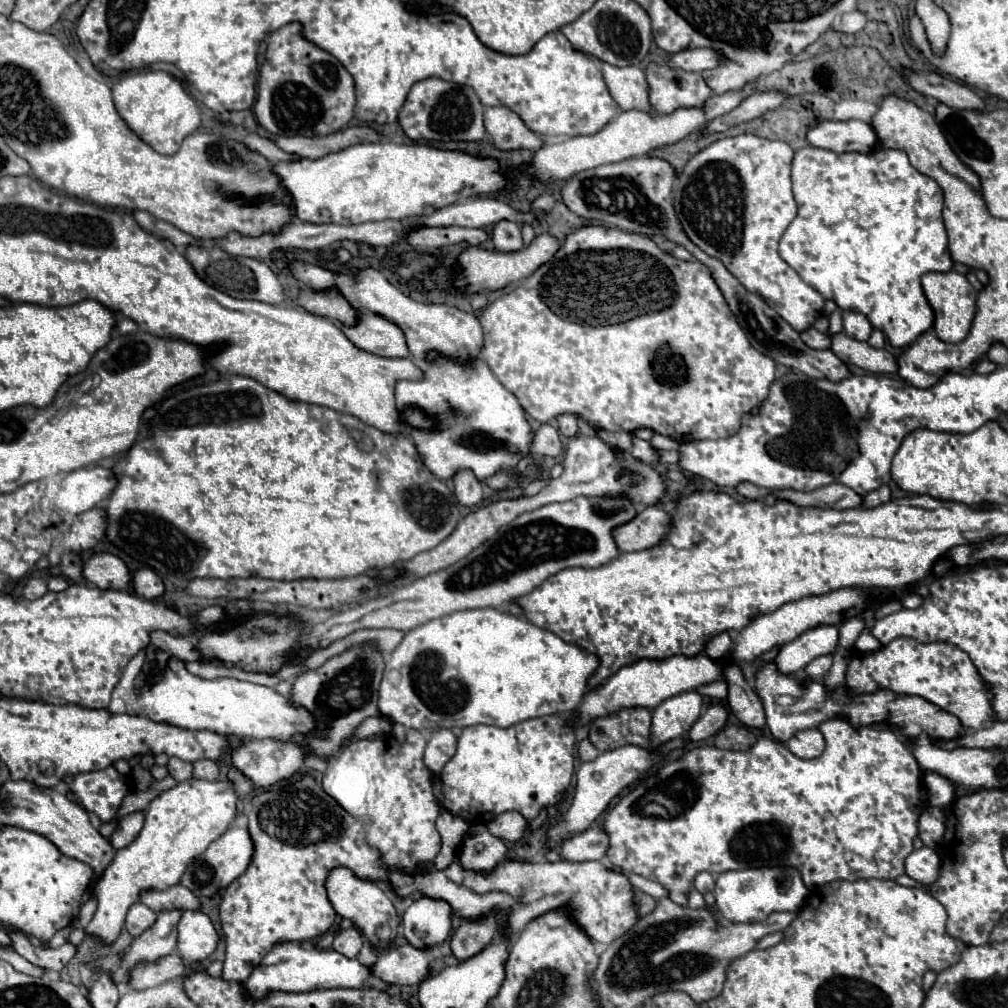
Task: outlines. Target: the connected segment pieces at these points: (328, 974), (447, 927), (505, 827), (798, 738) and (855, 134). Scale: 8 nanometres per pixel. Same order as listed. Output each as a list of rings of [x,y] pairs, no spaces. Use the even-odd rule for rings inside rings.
[[[280,941],[270,949],[270,953],[262,959],[262,963],[252,971],[244,987],[252,997],[262,999],[270,991],[286,991],[286,993],[302,993],[314,989],[332,989],[332,987],[354,987],[360,989],[372,977],[368,965],[362,965],[358,959],[348,959],[334,949],[320,949],[318,945],[302,945],[298,941]]]
[[[422,897],[406,909],[402,925],[410,945],[418,949],[440,945],[452,931],[452,907],[442,899]]]
[[[508,811],[498,815],[492,823],[488,823],[488,831],[504,841],[518,841],[526,829],[528,821],[518,811]]]
[[[818,729],[798,731],[786,745],[800,759],[816,759],[824,751],[824,747],[826,747],[824,735]]]
[[[824,121],[806,133],[810,145],[834,153],[868,153],[876,147],[876,133],[866,121]]]

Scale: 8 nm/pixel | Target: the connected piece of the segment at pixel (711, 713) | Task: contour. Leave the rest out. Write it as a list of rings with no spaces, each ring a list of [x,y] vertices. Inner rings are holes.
[[[722,705],[708,707],[704,711],[704,715],[690,729],[690,739],[692,741],[702,741],[702,739],[708,739],[710,735],[716,735],[718,731],[725,727],[727,717],[727,710]]]

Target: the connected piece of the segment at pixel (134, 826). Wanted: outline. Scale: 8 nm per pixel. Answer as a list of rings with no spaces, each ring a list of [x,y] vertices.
[[[134,811],[130,815],[124,815],[120,821],[118,821],[118,827],[110,839],[112,847],[118,851],[118,849],[124,849],[128,847],[140,833],[144,825],[144,811]]]

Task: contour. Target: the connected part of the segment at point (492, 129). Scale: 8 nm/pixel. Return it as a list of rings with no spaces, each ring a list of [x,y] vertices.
[[[486,107],[484,109],[484,127],[492,137],[492,143],[500,151],[530,149],[536,151],[544,145],[538,133],[530,131],[526,123],[508,107]]]

